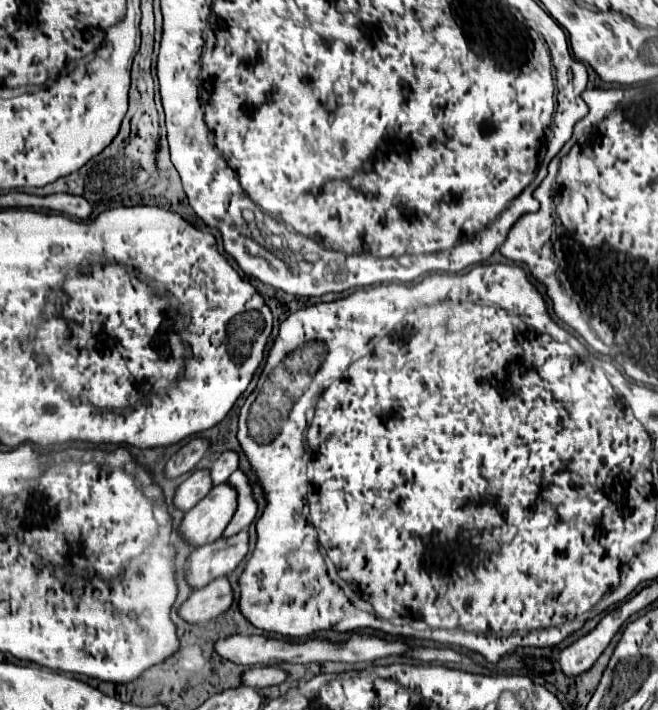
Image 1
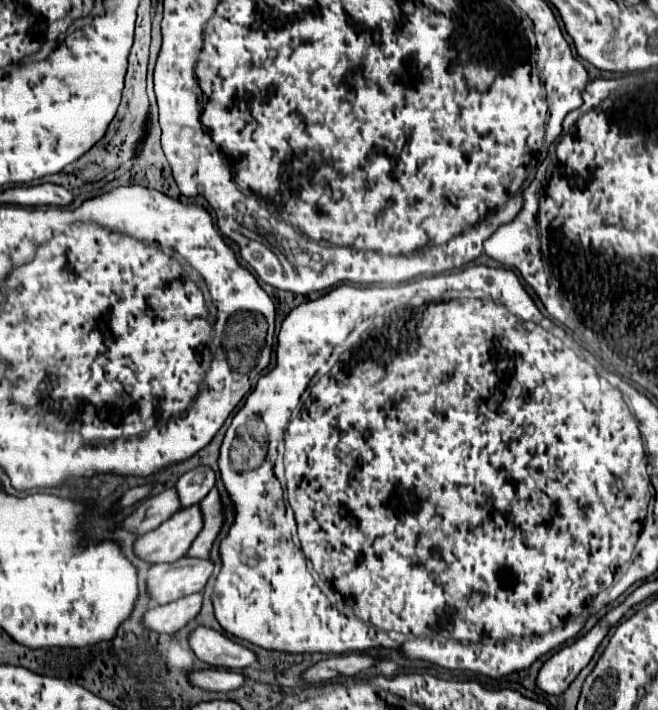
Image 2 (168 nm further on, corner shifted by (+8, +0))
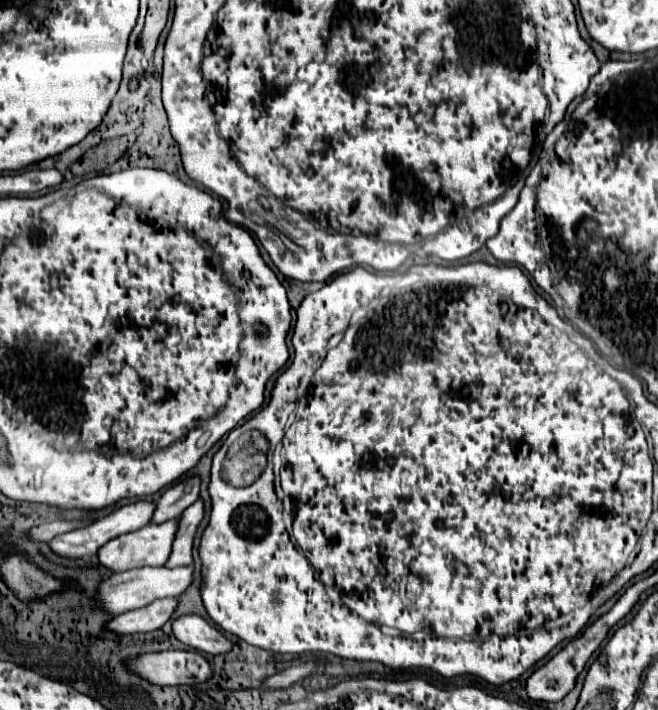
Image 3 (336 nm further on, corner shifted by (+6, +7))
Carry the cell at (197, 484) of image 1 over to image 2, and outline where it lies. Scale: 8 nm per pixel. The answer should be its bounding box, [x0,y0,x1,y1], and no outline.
[125,486,179,534]

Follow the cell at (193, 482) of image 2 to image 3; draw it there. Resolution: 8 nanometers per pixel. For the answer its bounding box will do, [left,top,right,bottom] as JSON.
[151,477,199,523]

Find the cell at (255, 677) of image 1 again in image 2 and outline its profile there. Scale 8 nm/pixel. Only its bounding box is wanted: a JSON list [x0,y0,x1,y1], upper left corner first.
[191,670,247,692]

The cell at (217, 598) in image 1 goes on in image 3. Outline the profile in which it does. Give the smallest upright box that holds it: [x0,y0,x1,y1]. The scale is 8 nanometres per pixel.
[105,599,177,635]

